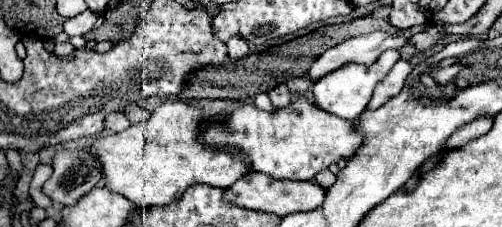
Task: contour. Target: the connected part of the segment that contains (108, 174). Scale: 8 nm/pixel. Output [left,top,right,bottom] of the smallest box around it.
[86,100,248,206]

